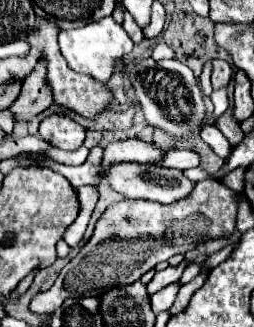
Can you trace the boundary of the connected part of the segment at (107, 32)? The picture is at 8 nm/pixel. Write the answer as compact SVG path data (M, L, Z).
M112 16L104 17L97 23L93 23L93 27L89 25L89 27L81 27L81 29L73 29L73 31L61 31L59 45L61 45L61 53L63 53L65 61L69 63L69 67L73 71L87 73L101 83L109 81L109 77L115 73L115 65L119 61L123 61L125 55L131 53L131 49L133 49L133 41L125 33L125 29L115 23Z

